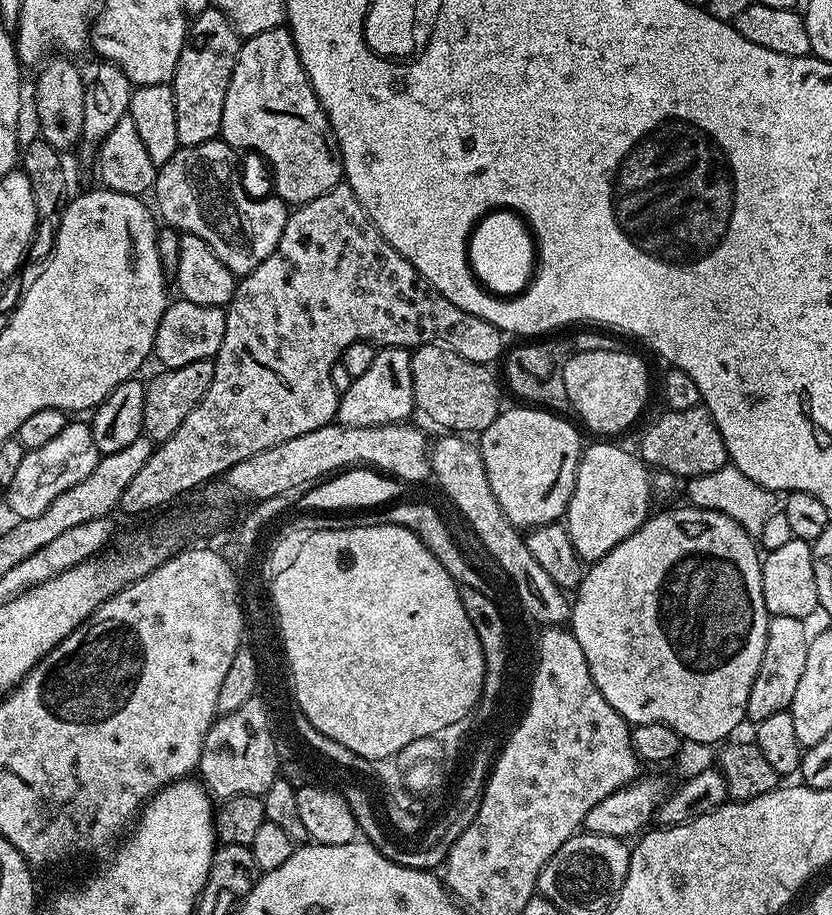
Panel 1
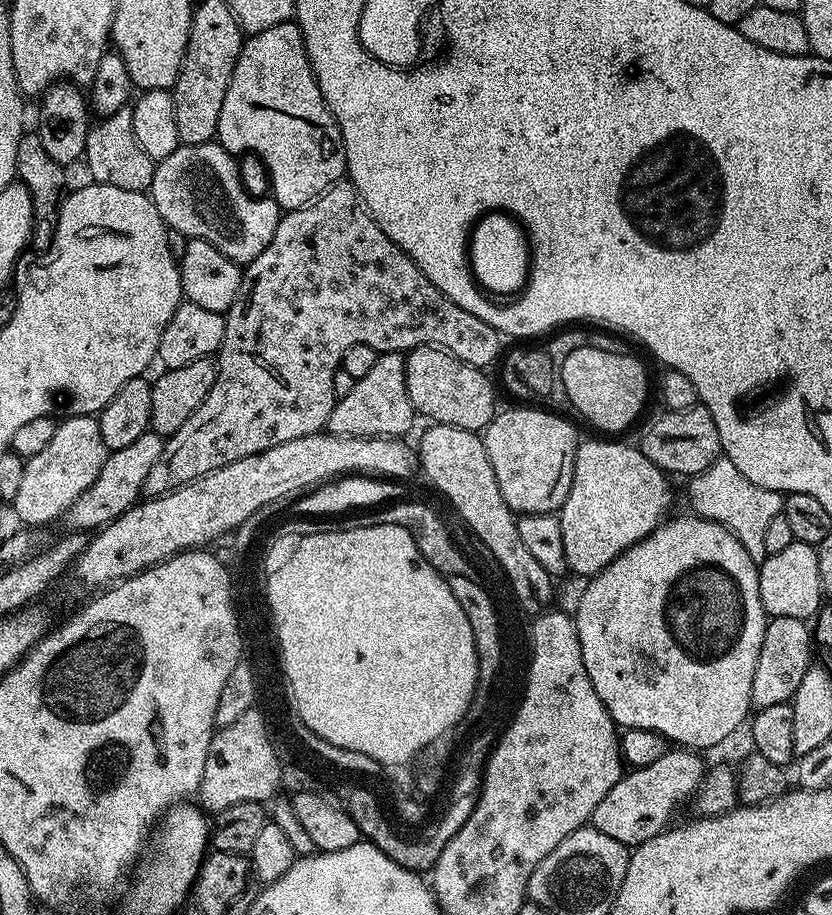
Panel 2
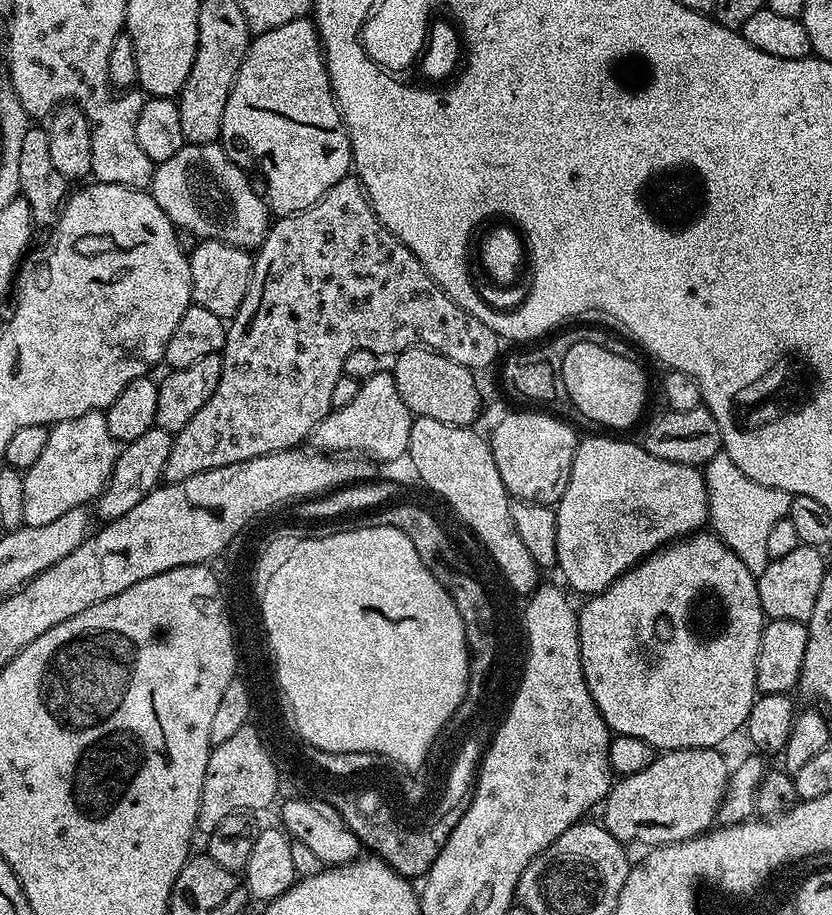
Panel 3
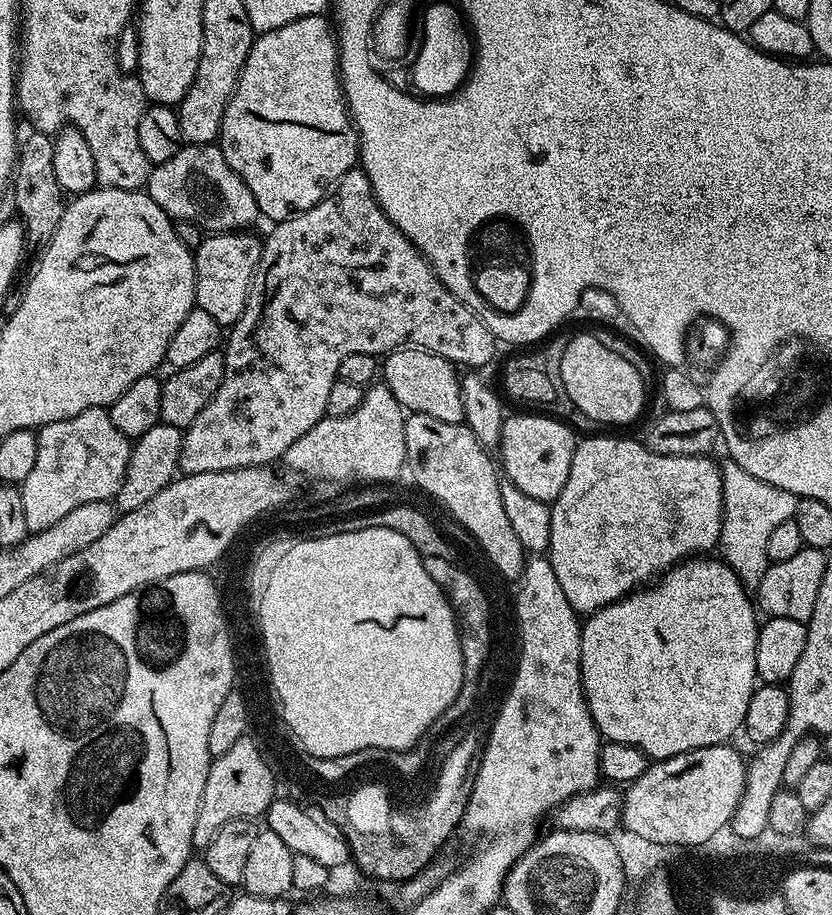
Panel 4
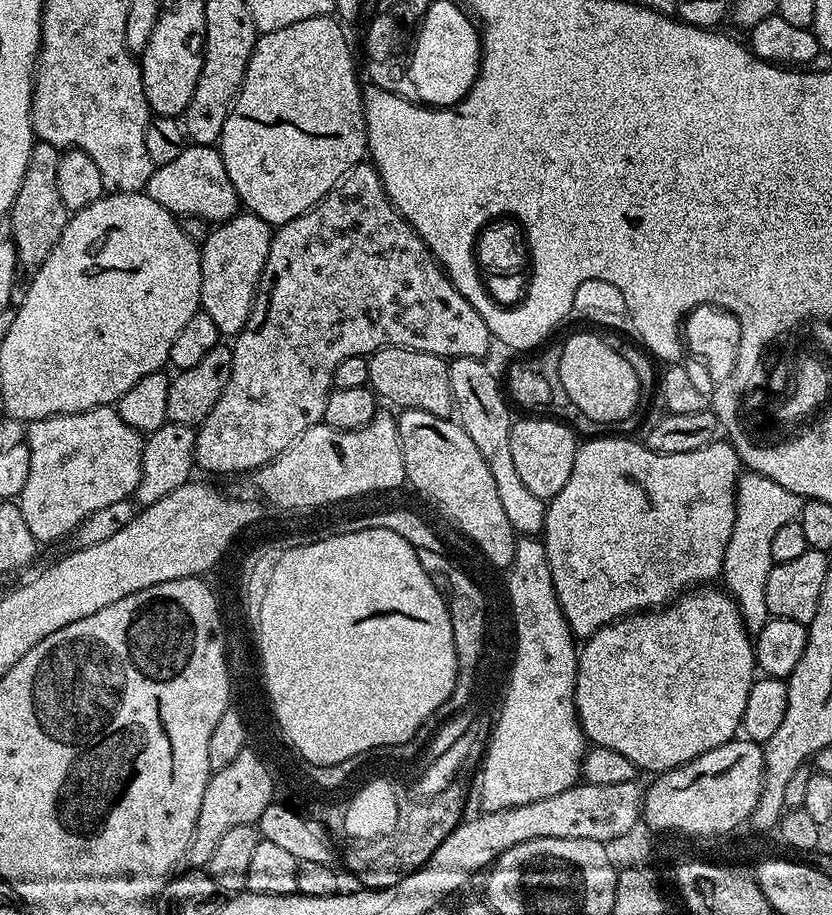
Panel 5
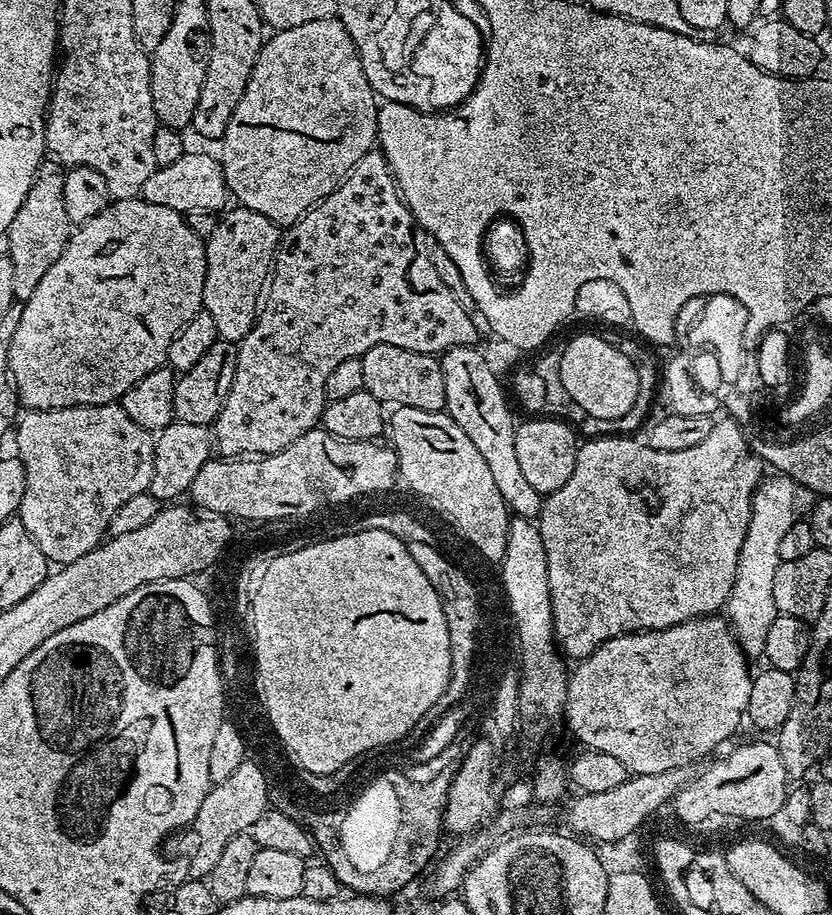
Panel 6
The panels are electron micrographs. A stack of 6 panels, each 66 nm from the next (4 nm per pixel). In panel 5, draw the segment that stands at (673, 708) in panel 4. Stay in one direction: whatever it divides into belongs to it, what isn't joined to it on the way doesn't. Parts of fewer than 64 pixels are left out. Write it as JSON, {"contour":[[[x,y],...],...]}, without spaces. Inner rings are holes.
{"contour":[[[697,586],[677,596],[671,604],[661,607],[659,610],[645,610],[631,616],[623,616],[622,619],[615,620],[612,624],[602,626],[595,632],[595,634],[587,637],[587,639],[583,641],[582,647],[578,652],[578,659],[576,662],[576,713],[580,719],[580,725],[582,726],[585,737],[587,737],[593,745],[606,746],[606,750],[618,750],[618,754],[623,754],[626,758],[630,758],[630,762],[634,762],[637,769],[644,771],[645,768],[646,771],[652,772],[651,774],[659,774],[670,771],[671,768],[681,767],[684,763],[688,763],[692,759],[698,758],[699,755],[706,754],[707,751],[714,750],[715,747],[722,746],[724,743],[733,739],[733,737],[741,731],[744,722],[744,711],[746,710],[746,698],[750,698],[750,690],[758,676],[754,640],[750,635],[748,628],[744,625],[744,618],[740,615],[740,607],[738,607],[735,600],[728,595],[727,591],[721,590],[719,587],[717,588],[718,589],[716,589],[716,586]]]}

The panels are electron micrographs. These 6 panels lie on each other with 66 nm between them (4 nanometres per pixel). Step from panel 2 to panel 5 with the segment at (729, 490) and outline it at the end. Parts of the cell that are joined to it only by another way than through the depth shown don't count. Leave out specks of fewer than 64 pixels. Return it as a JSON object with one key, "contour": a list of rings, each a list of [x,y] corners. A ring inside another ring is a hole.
{"contour":[[[745,471],[736,482],[736,517],[734,530],[730,534],[730,542],[726,544],[723,587],[729,596],[740,607],[740,615],[749,633],[755,634],[766,626],[770,619],[766,606],[766,578],[770,578],[772,559],[770,558],[770,541],[775,532],[786,522],[799,517],[802,497],[786,490],[786,486],[778,486],[770,478],[757,472]]]}

